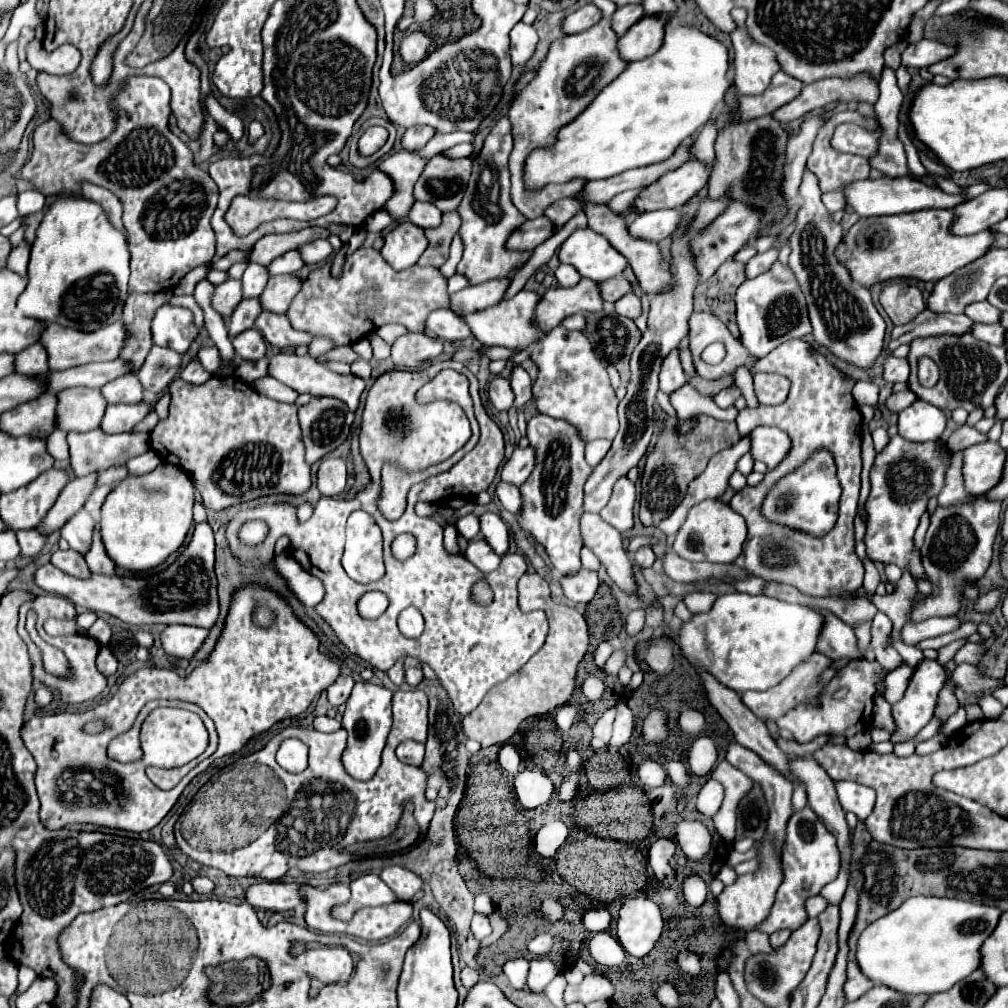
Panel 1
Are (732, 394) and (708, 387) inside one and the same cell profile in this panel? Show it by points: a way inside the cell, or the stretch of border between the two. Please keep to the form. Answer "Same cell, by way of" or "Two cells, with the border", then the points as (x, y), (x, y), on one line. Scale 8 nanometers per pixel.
Two cells, with the border (713, 400), (715, 398), (715, 395), (717, 395), (719, 391), (722, 391), (723, 389), (726, 389), (727, 387), (731, 387), (731, 385), (734, 385)

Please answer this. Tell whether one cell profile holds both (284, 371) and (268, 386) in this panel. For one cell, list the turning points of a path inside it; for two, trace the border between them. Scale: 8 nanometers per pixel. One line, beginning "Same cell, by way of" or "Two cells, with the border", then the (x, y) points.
Two cells, with the border (268, 376), (292, 387), (300, 394)

